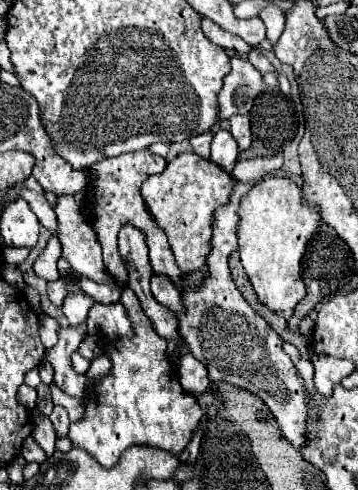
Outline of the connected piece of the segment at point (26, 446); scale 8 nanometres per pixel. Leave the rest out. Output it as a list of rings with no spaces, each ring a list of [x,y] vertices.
[[[27,436],[27,438],[23,440],[20,453],[23,454],[23,458],[25,458],[27,462],[39,462],[39,464],[41,464],[41,462],[47,458],[47,454],[39,448],[39,444],[35,442],[33,436]]]

